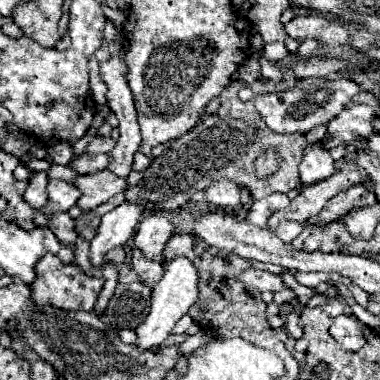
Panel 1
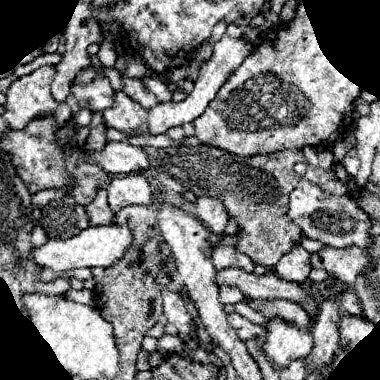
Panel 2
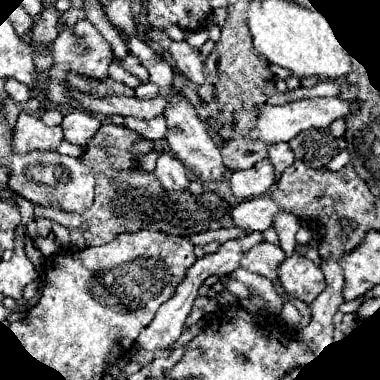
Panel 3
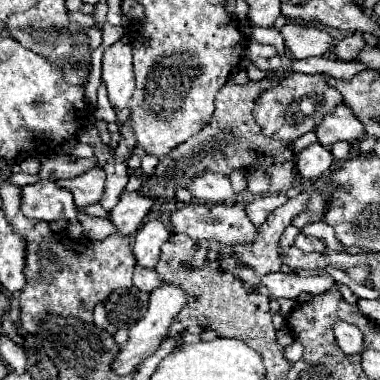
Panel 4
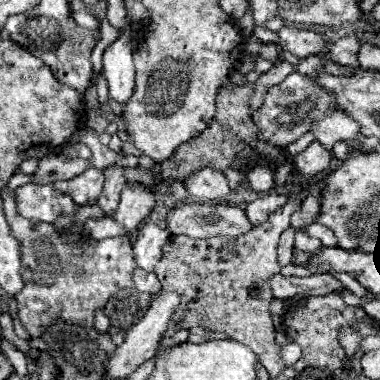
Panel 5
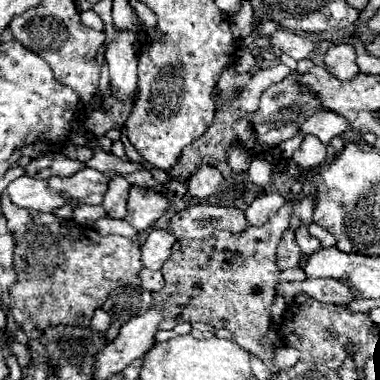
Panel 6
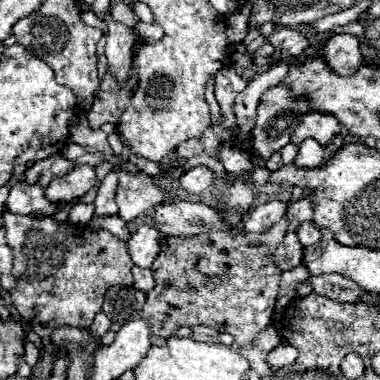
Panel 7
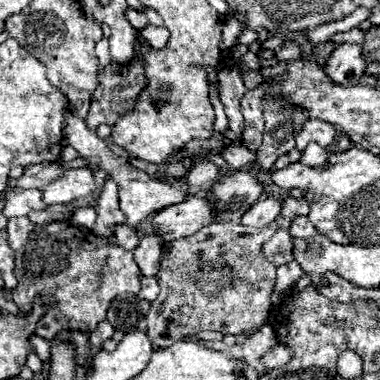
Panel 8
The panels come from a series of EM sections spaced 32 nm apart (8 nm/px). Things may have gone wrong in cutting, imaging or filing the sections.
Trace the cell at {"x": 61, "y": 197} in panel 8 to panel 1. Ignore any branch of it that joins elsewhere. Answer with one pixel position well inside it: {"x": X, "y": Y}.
{"x": 96, "y": 189}

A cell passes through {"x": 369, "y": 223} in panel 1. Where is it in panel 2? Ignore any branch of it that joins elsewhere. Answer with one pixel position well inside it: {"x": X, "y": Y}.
{"x": 283, "y": 343}

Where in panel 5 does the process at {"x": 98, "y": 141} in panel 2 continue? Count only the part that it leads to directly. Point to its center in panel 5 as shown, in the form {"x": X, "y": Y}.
{"x": 100, "y": 228}

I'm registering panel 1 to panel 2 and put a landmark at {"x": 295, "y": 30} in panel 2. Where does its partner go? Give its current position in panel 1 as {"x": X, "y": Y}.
{"x": 142, "y": 5}

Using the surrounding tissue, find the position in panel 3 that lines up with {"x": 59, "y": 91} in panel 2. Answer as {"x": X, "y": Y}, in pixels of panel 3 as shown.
{"x": 333, "y": 274}

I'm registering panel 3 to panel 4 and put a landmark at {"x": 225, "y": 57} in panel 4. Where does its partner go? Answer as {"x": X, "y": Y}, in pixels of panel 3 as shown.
{"x": 75, "y": 265}

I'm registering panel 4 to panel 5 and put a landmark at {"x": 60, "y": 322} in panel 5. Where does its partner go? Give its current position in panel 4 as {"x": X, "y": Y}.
{"x": 60, "y": 322}

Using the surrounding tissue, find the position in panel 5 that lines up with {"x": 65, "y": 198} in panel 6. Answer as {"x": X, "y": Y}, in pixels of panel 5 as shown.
{"x": 65, "y": 204}

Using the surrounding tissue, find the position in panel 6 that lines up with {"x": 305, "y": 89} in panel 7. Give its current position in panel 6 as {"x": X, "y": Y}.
{"x": 305, "y": 91}

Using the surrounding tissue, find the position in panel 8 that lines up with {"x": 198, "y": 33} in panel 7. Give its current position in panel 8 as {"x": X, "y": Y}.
{"x": 200, "y": 34}

